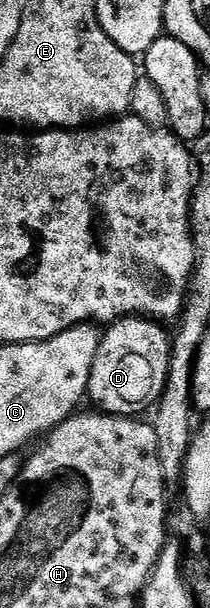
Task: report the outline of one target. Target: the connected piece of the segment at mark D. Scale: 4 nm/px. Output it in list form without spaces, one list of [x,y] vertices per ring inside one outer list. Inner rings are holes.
[[[133,316],[120,318],[103,331],[98,344],[98,356],[94,356],[94,368],[90,368],[90,384],[86,395],[87,401],[95,409],[105,414],[140,416],[145,413],[143,410],[151,411],[159,402],[160,393],[164,390],[170,372],[172,355],[172,339],[169,331],[164,331],[160,326],[163,325],[159,321],[143,316]]]

